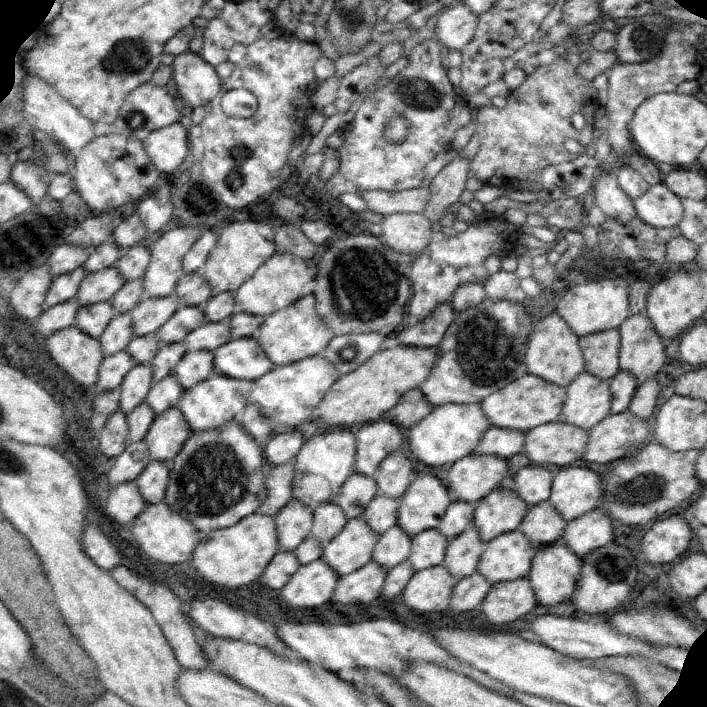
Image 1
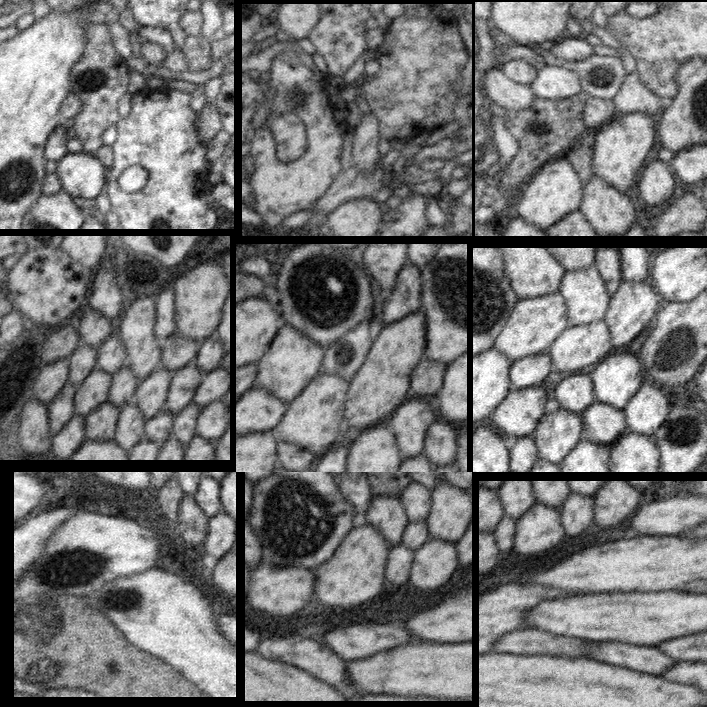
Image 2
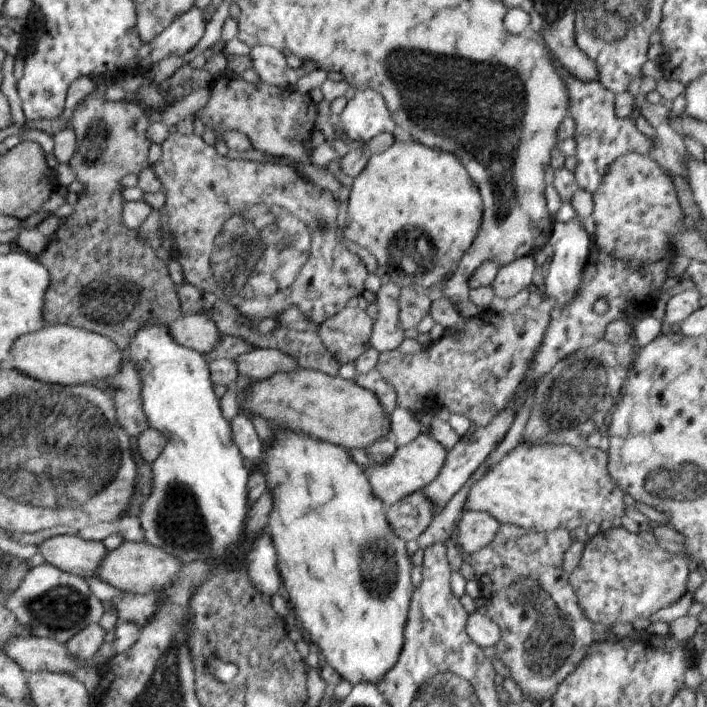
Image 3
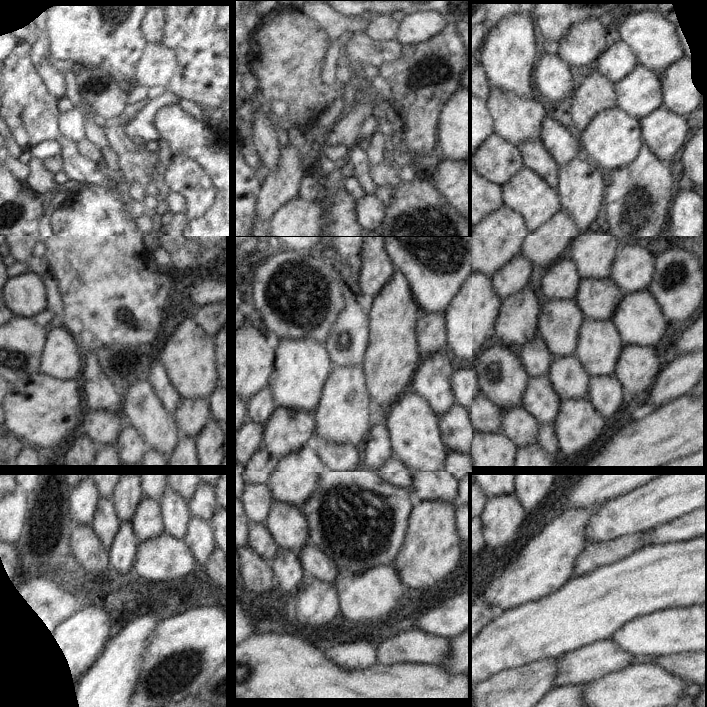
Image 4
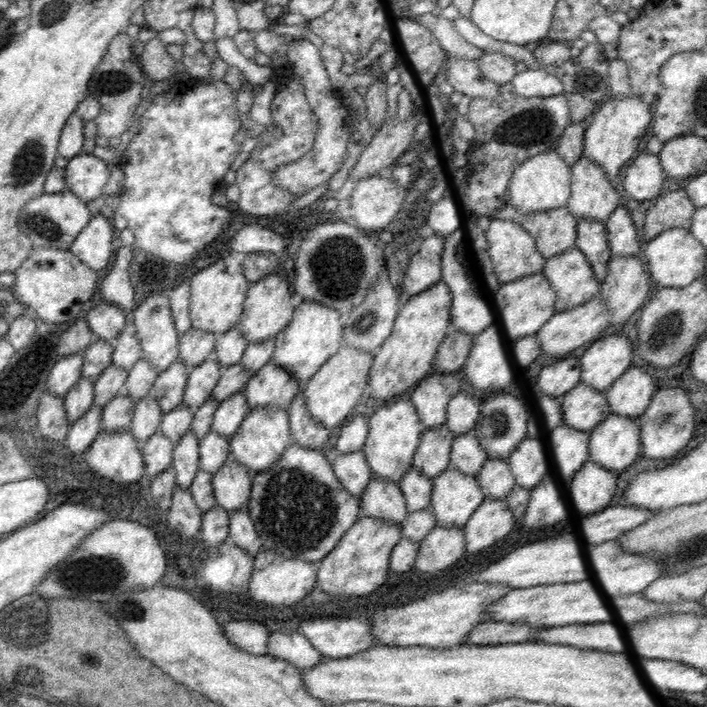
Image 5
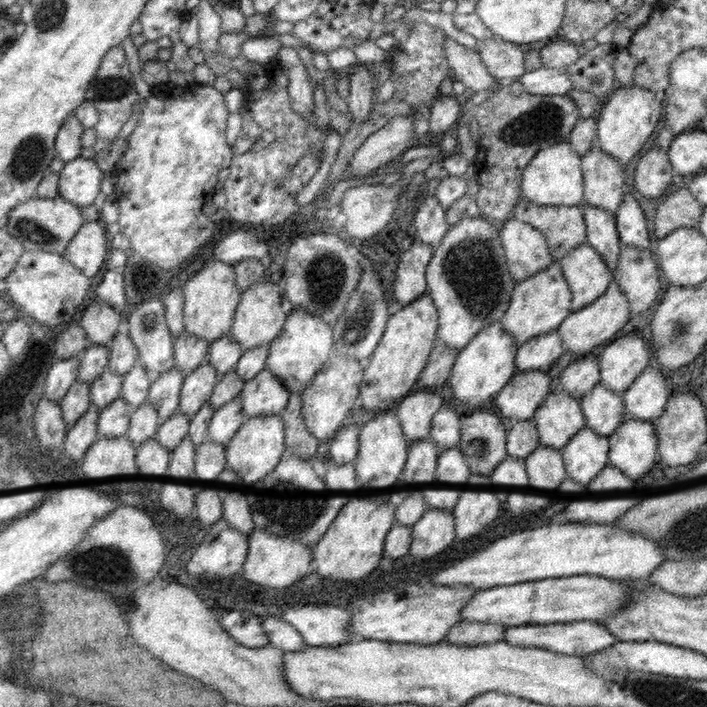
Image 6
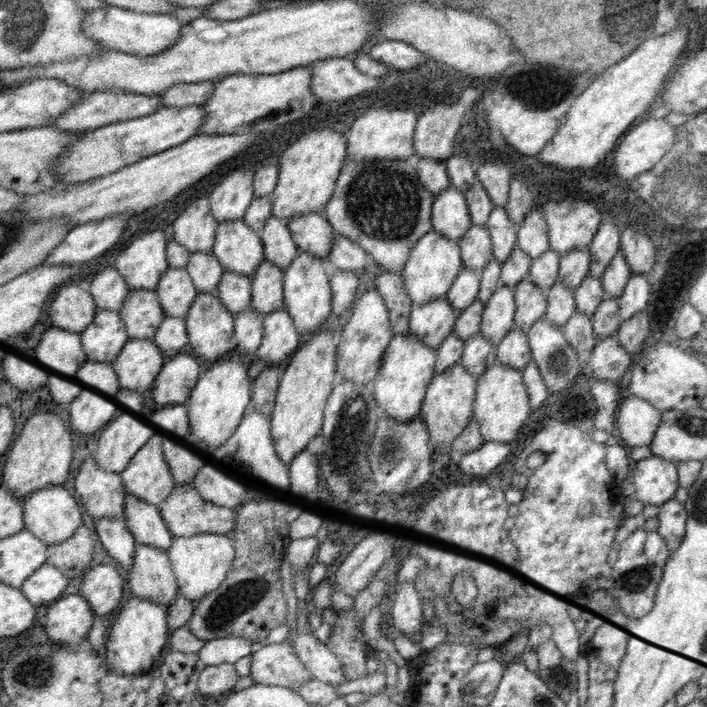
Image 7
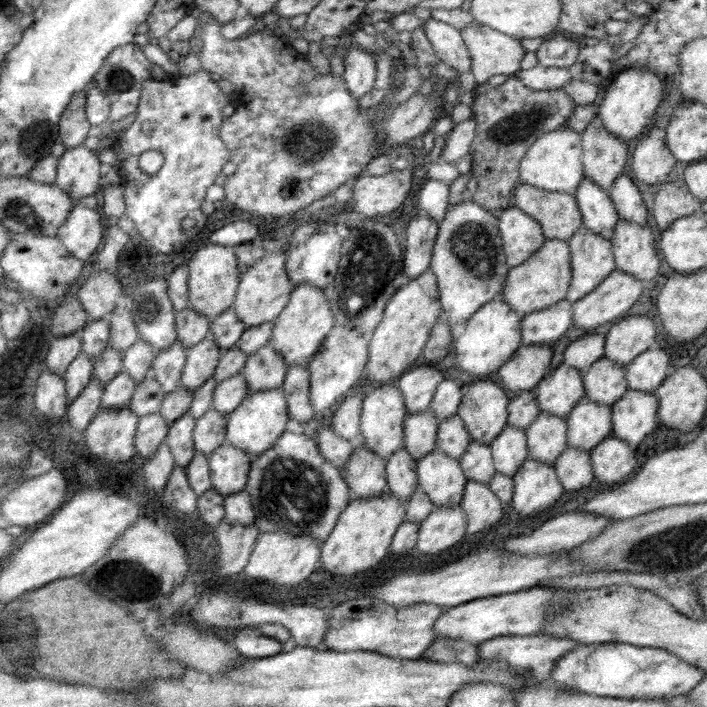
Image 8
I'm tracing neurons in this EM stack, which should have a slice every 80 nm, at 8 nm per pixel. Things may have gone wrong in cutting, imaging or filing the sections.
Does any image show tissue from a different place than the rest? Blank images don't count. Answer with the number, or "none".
3

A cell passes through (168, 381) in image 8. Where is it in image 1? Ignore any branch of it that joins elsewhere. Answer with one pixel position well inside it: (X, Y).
(149, 315)

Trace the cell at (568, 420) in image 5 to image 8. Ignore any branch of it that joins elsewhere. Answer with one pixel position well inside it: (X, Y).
(605, 381)

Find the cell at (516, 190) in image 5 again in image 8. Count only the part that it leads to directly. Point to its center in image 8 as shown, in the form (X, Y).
(554, 162)

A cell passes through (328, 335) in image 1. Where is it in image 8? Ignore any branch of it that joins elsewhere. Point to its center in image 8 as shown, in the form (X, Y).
(296, 333)

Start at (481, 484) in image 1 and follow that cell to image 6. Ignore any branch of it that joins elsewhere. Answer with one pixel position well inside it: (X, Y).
(518, 401)

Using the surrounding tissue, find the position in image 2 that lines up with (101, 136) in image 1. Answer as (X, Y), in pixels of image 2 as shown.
(23, 266)

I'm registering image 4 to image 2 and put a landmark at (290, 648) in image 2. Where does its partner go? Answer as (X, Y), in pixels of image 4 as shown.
(402, 649)

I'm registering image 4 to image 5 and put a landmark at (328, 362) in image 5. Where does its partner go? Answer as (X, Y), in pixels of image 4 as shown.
(325, 381)

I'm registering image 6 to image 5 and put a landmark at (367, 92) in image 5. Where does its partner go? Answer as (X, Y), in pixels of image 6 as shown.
(352, 100)

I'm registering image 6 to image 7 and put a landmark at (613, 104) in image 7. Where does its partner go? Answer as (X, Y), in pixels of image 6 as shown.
(46, 537)

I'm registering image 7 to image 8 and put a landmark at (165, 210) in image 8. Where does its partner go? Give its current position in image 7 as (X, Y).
(562, 466)

